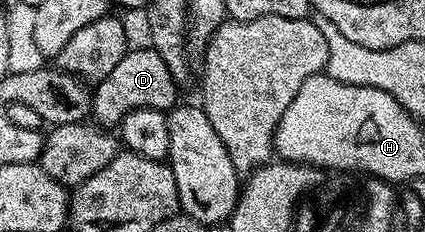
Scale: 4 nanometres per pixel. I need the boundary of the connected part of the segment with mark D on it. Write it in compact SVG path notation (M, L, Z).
M144 45L136 51L135 48L128 50L127 54L121 57L121 61L117 61L109 77L100 79L94 84L91 115L98 126L115 129L133 109L148 107L164 113L172 110L180 102L179 91L180 84L176 83L173 73L169 73L169 65L161 61L161 53L157 53L150 45Z

